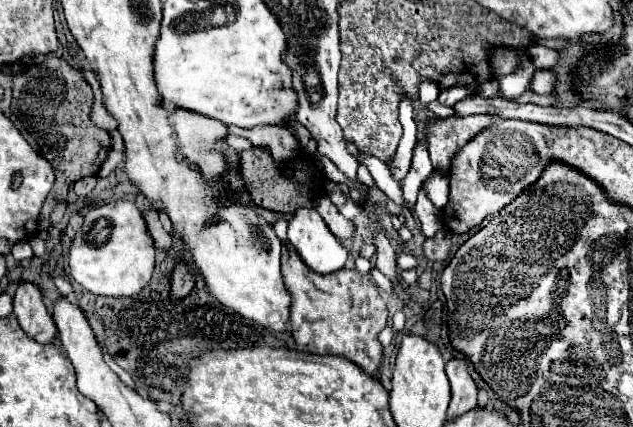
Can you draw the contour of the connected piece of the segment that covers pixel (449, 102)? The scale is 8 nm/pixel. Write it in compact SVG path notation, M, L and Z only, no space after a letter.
M457 86L440 93L438 96L438 101L445 106L452 107L459 100L462 100L467 96L468 89L466 87Z

